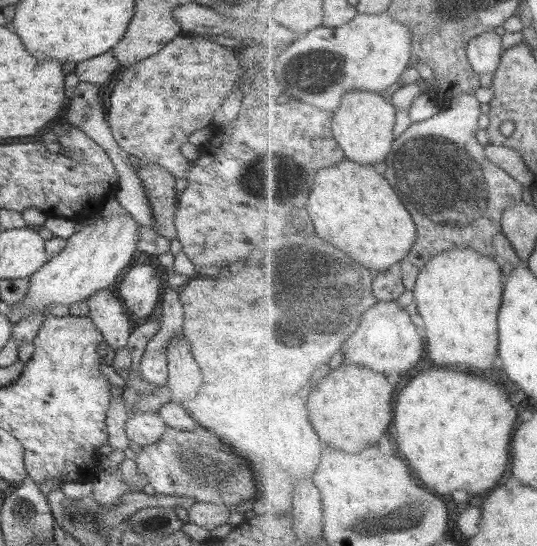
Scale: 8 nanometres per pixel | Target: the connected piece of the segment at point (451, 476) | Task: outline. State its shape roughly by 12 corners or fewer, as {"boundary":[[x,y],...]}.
{"boundary":[[441,366],[399,395],[399,445],[423,485],[497,487],[519,409]]}

